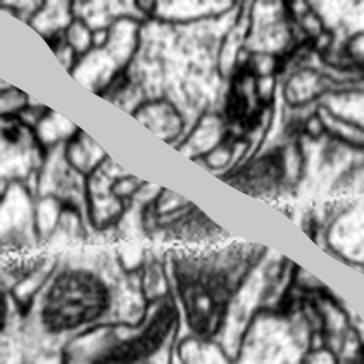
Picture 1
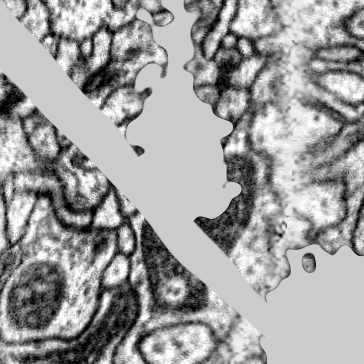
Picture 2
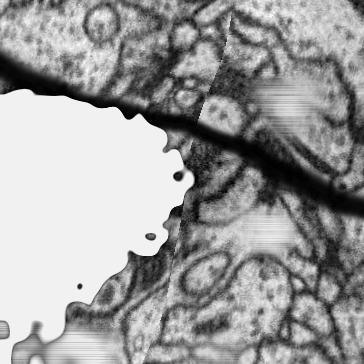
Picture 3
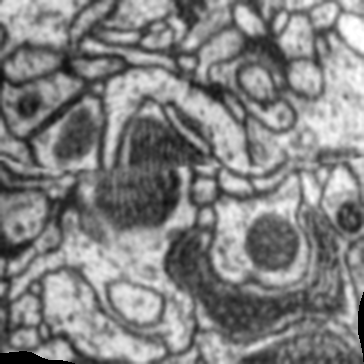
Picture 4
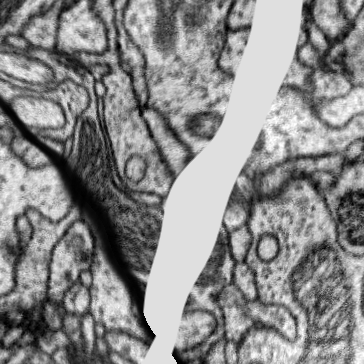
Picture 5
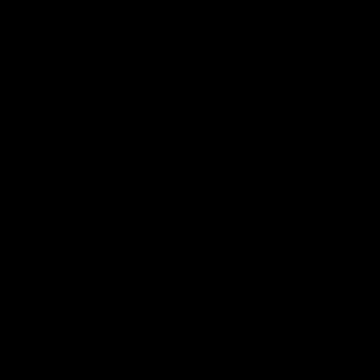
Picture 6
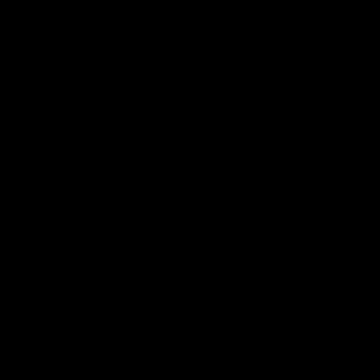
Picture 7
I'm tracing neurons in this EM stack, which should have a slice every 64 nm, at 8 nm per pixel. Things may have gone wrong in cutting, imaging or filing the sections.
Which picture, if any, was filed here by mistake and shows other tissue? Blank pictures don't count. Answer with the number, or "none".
none

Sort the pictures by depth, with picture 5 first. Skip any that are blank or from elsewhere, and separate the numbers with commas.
5, 1, 2, 4, 3

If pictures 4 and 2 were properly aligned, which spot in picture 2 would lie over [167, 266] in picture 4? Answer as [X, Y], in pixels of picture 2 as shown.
[142, 308]

